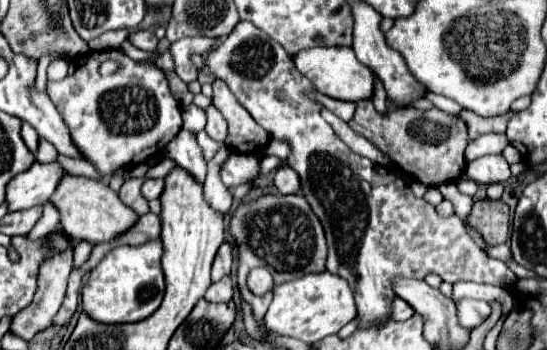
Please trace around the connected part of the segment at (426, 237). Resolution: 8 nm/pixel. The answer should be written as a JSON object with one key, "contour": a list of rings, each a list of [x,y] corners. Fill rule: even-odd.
{"contour":[[[239,22],[235,30],[219,42],[219,48],[213,48],[209,52],[207,68],[211,70],[211,74],[227,82],[237,100],[247,108],[255,122],[269,132],[271,138],[285,140],[289,144],[291,154],[287,158],[287,164],[301,176],[301,194],[307,198],[313,212],[319,216],[327,234],[327,270],[349,282],[357,302],[357,316],[361,318],[359,328],[367,328],[375,322],[385,322],[389,318],[391,300],[395,298],[389,286],[391,276],[423,280],[427,272],[437,272],[449,284],[455,284],[459,280],[471,280],[477,284],[491,284],[503,288],[513,284],[515,274],[501,260],[489,258],[485,252],[481,252],[465,232],[463,222],[455,214],[449,218],[441,218],[431,204],[427,204],[423,198],[413,196],[405,178],[395,176],[381,164],[375,164],[351,152],[351,148],[347,148],[347,144],[343,144],[335,136],[333,128],[319,114],[321,106],[305,96],[305,92],[313,90],[313,84],[309,84],[309,80],[295,68],[293,58],[281,48],[281,44],[271,40],[263,30],[253,24]]]}

